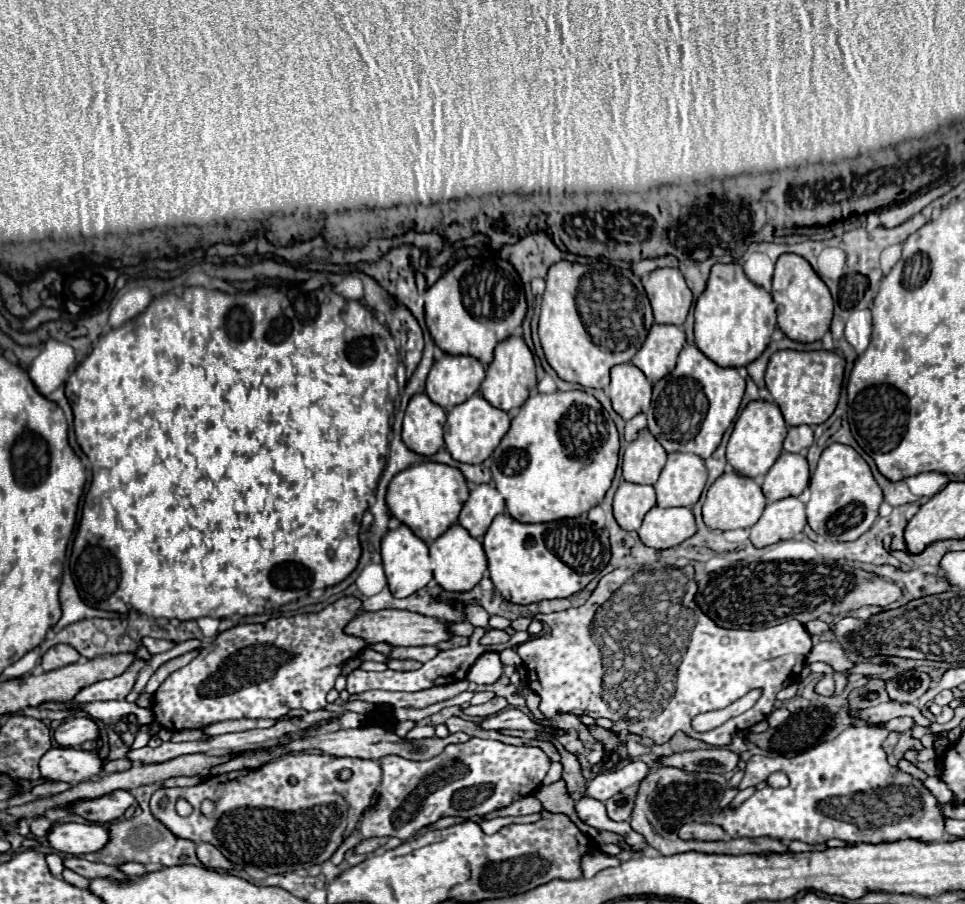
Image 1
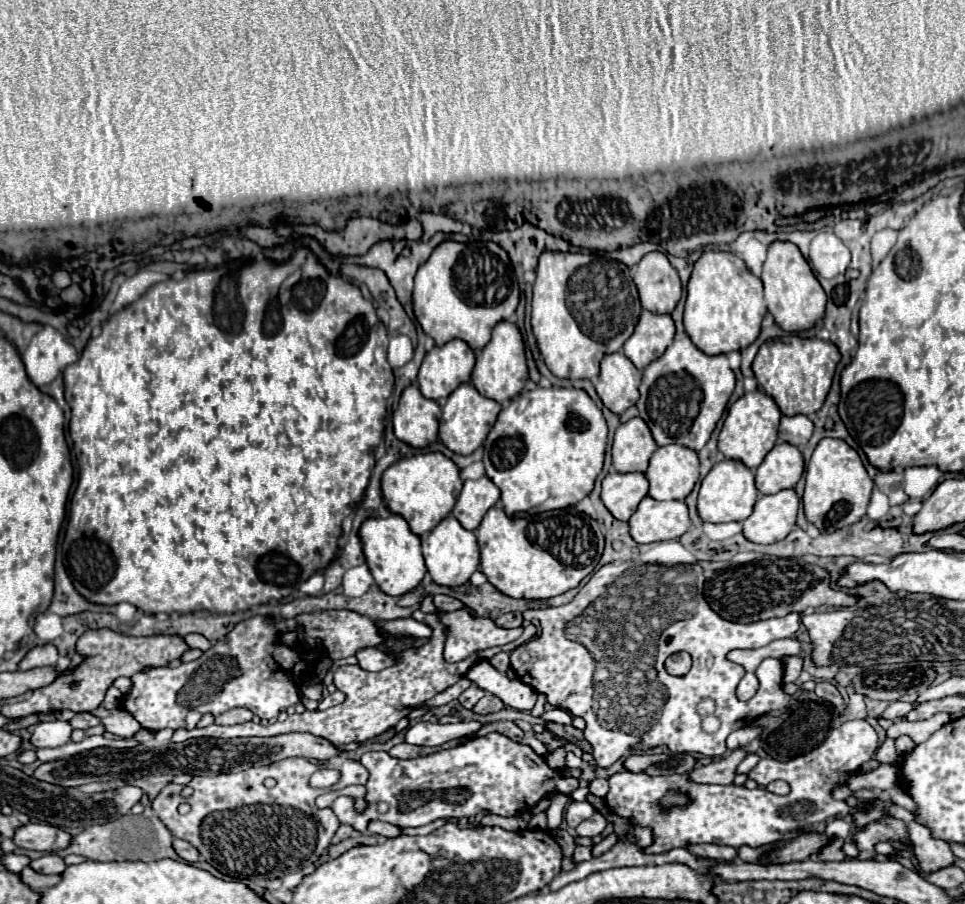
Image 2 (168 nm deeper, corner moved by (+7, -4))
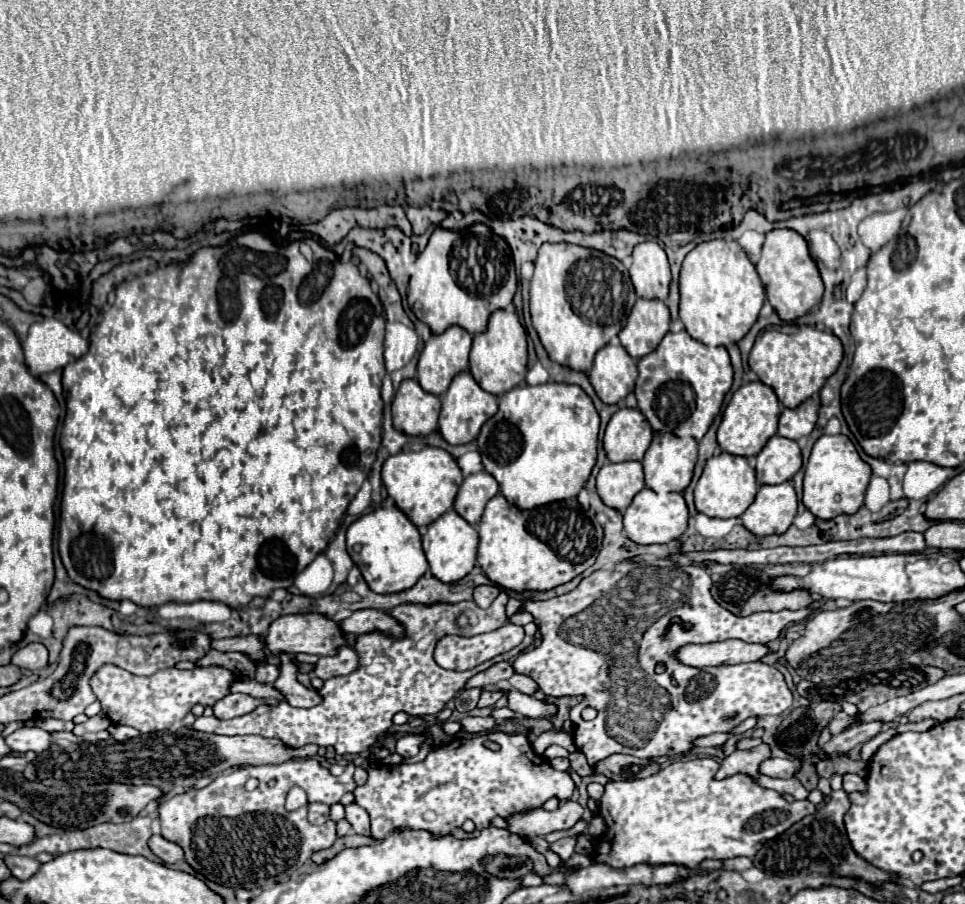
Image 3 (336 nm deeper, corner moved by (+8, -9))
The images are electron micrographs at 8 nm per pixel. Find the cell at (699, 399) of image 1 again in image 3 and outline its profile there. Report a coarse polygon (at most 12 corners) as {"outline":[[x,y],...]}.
{"outline":[[668,332],[638,360],[656,434],[702,440],[732,386],[726,348]]}

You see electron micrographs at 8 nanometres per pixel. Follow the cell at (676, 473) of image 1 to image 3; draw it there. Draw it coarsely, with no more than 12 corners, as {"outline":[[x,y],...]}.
{"outline":[[654,434],[642,460],[646,486],[684,492],[694,438]]}

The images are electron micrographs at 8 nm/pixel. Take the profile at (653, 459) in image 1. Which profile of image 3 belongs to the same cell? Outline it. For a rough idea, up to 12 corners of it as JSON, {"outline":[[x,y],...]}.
{"outline":[[638,410],[608,422],[610,462],[642,460],[654,432]]}

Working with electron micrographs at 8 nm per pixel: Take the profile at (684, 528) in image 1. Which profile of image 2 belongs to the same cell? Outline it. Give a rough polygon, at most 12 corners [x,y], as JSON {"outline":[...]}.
{"outline":[[647,495],[629,519],[637,543],[679,539],[685,501]]}

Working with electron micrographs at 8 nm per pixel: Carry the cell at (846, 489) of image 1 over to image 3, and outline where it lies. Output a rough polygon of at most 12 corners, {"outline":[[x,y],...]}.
{"outline":[[820,436],[802,502],[816,518],[864,506],[872,476],[846,436]]}

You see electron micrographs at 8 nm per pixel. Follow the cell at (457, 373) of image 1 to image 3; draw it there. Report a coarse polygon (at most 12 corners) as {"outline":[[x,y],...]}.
{"outline":[[452,326],[432,334],[418,360],[418,382],[444,394],[468,368],[472,336]]}

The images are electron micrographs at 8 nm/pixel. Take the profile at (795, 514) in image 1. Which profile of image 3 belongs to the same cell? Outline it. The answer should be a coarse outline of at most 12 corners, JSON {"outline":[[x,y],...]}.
{"outline":[[790,482],[762,486],[742,514],[756,536],[784,534],[796,516]]}

